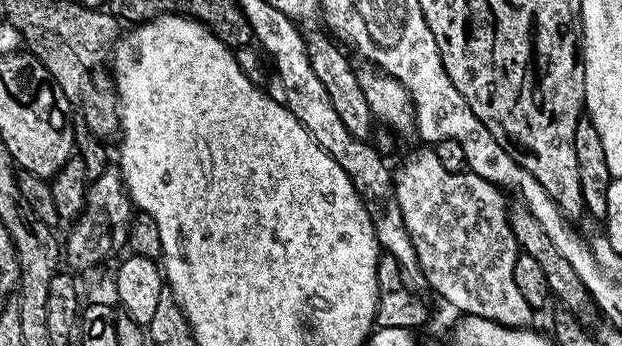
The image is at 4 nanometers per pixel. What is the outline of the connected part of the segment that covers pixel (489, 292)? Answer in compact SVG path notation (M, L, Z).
M422 148L402 162L393 171L394 191L400 204L400 212L404 212L404 224L408 228L408 236L412 236L412 244L416 248L416 256L420 268L426 277L429 289L434 289L446 302L451 302L463 315L475 314L501 326L526 328L536 318L528 300L520 296L520 288L516 288L516 260L520 247L514 229L510 227L508 202L502 199L503 191L493 186L488 180L469 172L459 172L444 168L440 164L440 156L432 148Z

